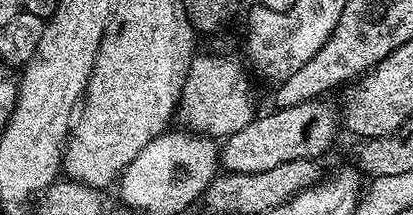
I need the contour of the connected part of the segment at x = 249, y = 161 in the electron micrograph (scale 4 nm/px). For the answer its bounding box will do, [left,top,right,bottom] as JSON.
[219,99,337,173]

